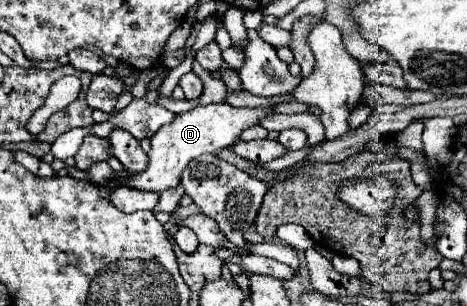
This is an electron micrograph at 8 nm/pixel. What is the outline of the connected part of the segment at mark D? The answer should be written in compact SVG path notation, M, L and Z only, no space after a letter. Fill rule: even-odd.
M211 103L211 105L197 105L191 111L175 115L171 123L161 127L153 137L151 137L151 151L149 151L149 167L141 175L129 175L121 177L119 181L111 181L111 185L129 185L135 189L143 191L155 191L163 193L169 187L175 187L181 179L181 171L185 165L203 155L203 153L217 153L223 147L233 145L239 139L239 133L247 127L253 127L263 119L265 115L271 115L269 107L255 107L255 109L237 109L227 103Z

